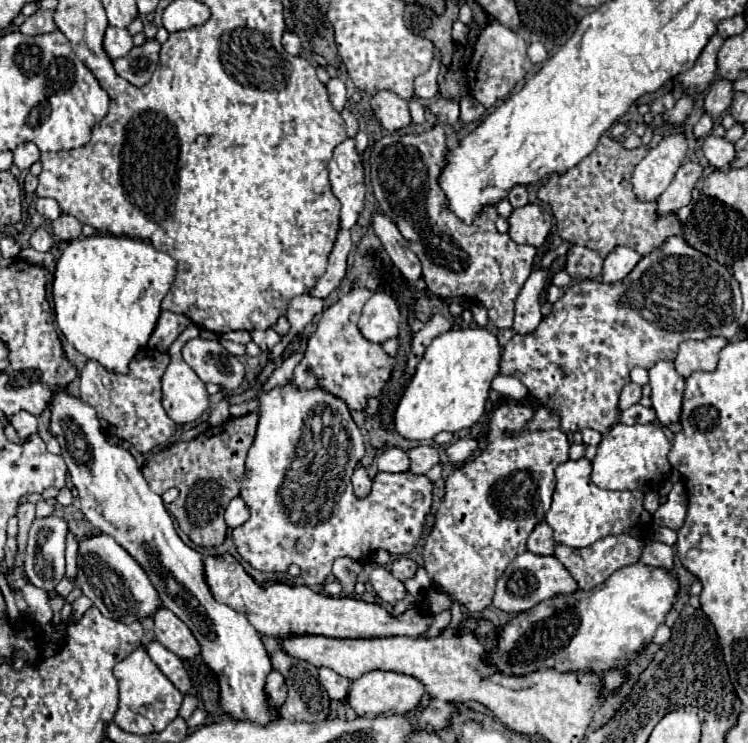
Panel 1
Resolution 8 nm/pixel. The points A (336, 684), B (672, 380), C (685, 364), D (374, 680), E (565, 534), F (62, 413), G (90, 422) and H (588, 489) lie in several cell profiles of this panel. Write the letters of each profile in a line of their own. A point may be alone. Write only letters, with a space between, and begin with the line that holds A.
A
B
C
D
E H
F G

